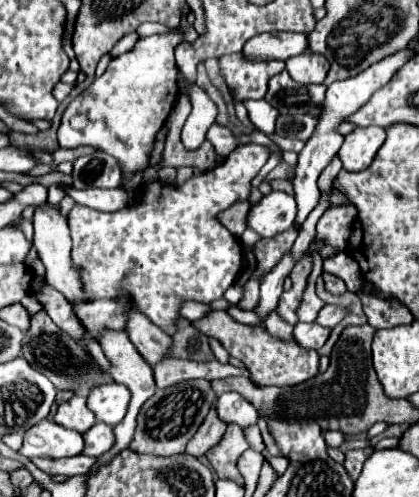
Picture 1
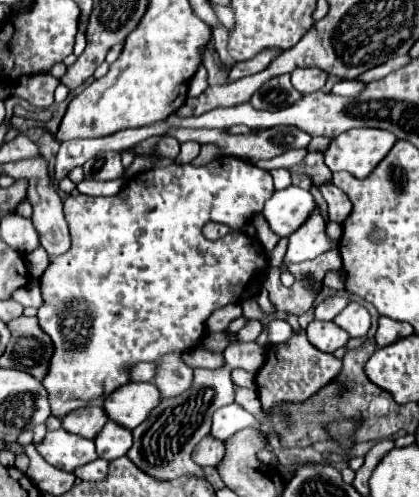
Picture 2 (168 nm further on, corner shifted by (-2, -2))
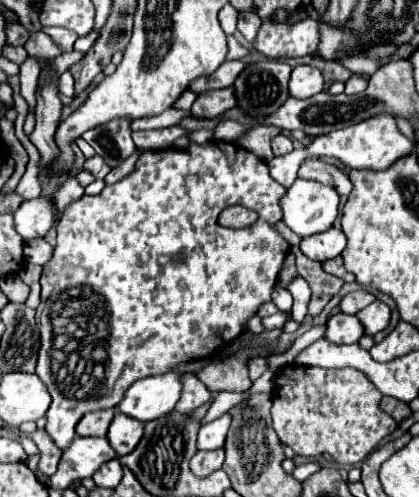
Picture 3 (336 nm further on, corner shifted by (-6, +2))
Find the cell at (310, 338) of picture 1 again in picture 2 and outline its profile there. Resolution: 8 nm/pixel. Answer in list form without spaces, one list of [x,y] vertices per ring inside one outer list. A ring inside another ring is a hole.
[[[311,321],[307,327],[307,339],[313,347],[317,347],[323,353],[333,353],[335,349],[343,347],[349,339],[349,333],[337,327],[335,323],[323,323],[323,321]]]

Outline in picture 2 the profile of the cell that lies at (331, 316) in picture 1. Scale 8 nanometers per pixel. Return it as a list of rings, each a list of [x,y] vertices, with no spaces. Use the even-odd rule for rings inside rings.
[[[349,303],[335,319],[333,319],[335,325],[343,327],[349,331],[351,337],[365,337],[369,327],[371,327],[371,315],[367,313],[367,309],[359,303]]]

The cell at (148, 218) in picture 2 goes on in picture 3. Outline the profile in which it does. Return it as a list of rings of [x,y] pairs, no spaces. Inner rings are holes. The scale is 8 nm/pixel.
[[[209,141],[205,145],[189,143],[187,149],[141,149],[139,161],[127,177],[123,177],[115,185],[107,185],[99,195],[83,195],[83,199],[71,203],[65,209],[63,219],[57,225],[57,245],[53,257],[43,265],[41,275],[41,307],[39,307],[39,333],[41,333],[41,349],[37,359],[37,375],[45,383],[49,395],[51,395],[51,407],[47,411],[47,425],[45,431],[53,439],[53,443],[65,451],[71,441],[77,437],[75,425],[85,413],[99,411],[99,409],[111,409],[117,407],[123,399],[127,387],[131,387],[137,379],[167,373],[179,363],[185,361],[197,361],[207,359],[209,355],[217,355],[221,347],[231,345],[245,329],[247,319],[251,319],[259,307],[267,301],[271,301],[273,287],[277,285],[277,277],[283,269],[283,261],[289,253],[289,243],[275,231],[275,223],[281,221],[283,211],[279,207],[279,199],[285,195],[285,187],[279,185],[275,179],[271,179],[269,169],[263,159],[249,153],[247,149],[225,143],[225,141]],[[231,205],[243,205],[247,209],[253,209],[259,217],[251,227],[245,229],[227,229],[217,223],[219,213],[225,207]]]

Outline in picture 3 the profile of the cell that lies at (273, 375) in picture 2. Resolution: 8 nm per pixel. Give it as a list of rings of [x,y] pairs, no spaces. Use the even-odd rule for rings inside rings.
[[[291,365],[275,375],[273,427],[279,439],[297,455],[317,457],[329,453],[341,465],[355,465],[397,429],[397,421],[381,411],[381,397],[363,371]]]

